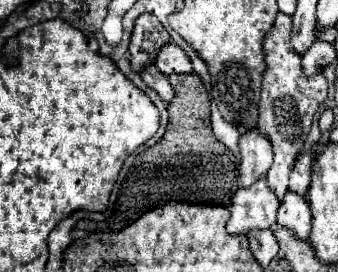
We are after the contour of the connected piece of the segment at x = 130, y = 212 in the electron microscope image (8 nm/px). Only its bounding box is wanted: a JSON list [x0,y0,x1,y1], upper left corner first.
[88,72,238,232]

